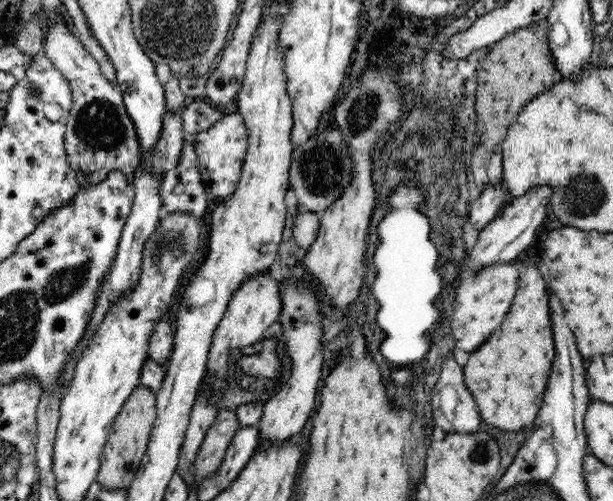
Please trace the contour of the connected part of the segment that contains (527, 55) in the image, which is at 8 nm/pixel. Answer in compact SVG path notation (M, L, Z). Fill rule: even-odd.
M542 19L528 27L520 27L489 47L483 70L478 73L475 97L471 101L475 106L479 142L487 149L499 147L522 107L555 84L557 69L548 45L548 24L546 19Z

